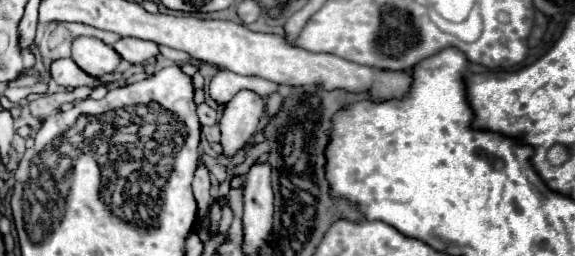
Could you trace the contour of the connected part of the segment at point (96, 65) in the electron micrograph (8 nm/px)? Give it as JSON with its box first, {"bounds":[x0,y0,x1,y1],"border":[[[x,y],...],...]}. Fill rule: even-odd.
{"bounds":[72,38,120,78],"border":[[[76,38],[72,42],[72,60],[88,76],[100,78],[116,70],[120,56],[98,38]]]}

